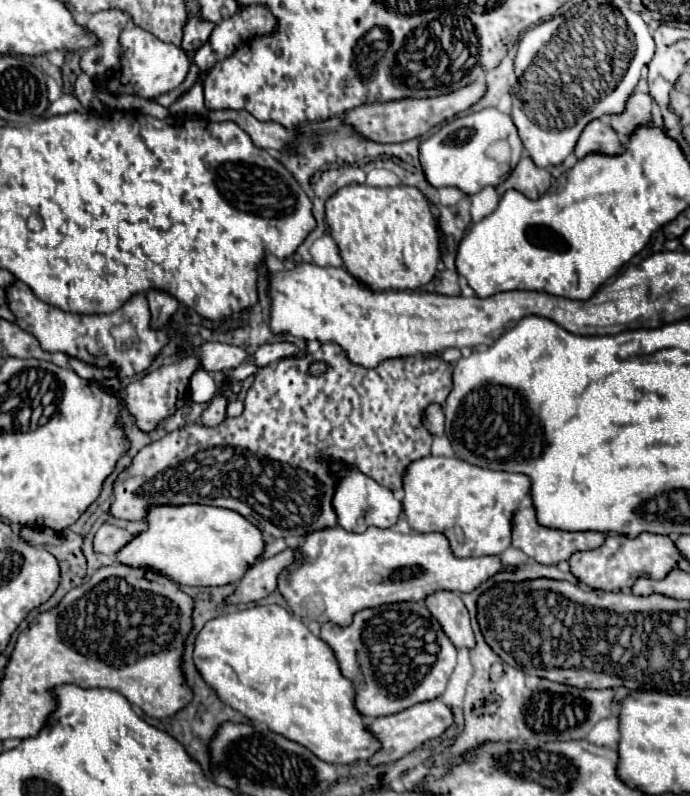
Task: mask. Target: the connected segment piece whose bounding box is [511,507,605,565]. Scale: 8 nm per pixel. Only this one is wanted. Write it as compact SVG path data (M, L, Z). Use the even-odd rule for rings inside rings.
M533 507L517 511L513 515L513 519L511 519L511 525L513 525L513 547L521 549L525 555L529 555L531 559L535 559L541 565L557 565L559 561L569 559L573 553L587 551L587 549L597 549L605 541L603 533L593 533L593 531L587 531L587 533L567 533L567 531L557 531L557 529L541 527L537 523L537 519L535 519L535 509Z

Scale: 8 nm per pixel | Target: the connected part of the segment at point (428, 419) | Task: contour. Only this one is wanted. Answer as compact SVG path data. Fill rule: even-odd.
M431 403L427 409L425 409L425 419L423 419L427 431L431 435L443 435L443 423L445 423L445 417L443 417L443 407L439 403Z

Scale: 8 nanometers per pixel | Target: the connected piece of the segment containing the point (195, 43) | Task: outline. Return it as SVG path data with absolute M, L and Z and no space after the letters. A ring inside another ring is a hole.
M197 15L189 17L189 23L185 27L185 35L183 35L181 49L185 49L185 51L197 51L199 45L203 45L209 39L213 27L215 27L215 23L203 21Z

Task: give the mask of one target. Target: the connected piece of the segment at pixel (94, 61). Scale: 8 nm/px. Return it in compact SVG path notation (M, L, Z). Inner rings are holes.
M107 9L91 15L91 19L85 23L85 29L95 33L97 45L93 49L85 49L81 53L81 69L89 77L103 75L109 67L115 67L121 59L121 47L119 47L119 33L125 29L125 23L129 23L129 17L123 11Z

